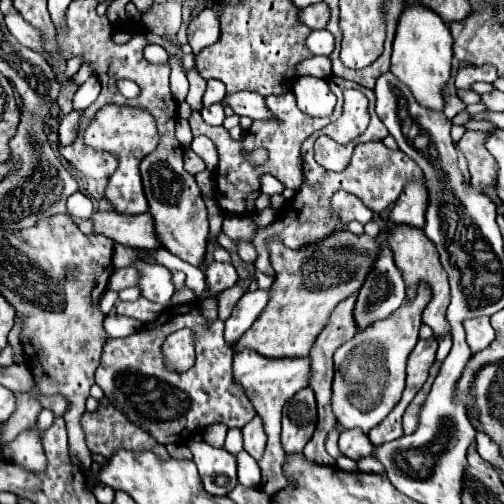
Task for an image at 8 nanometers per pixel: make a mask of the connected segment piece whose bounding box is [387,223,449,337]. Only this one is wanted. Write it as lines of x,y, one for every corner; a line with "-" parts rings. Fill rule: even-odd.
403,223
389,225
387,243
389,243
391,251
393,251
395,265
399,267
399,271
403,275
403,281
405,281
405,287
407,287
407,297
415,295
419,281
429,283
429,287
433,289
433,299
423,311
423,323
427,323
433,329
435,337
441,337
441,335
449,333
447,319
445,319
445,311
447,311
447,305
449,305
449,281
447,281
447,273
443,271
443,267
439,263
439,253
435,251
435,245
423,235
423,229
407,227

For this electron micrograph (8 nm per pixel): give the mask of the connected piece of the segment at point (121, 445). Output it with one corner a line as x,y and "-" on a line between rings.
107,397
99,399
99,407
95,411
85,411
81,417
81,425
85,431
85,439
87,439
87,447
91,453
99,453
103,457
111,457
115,451
119,449
129,449
129,451
153,451
155,455
159,455
159,459
169,459
169,453
163,445
155,443
155,439
151,435
147,435
143,429
139,429
137,425
133,425

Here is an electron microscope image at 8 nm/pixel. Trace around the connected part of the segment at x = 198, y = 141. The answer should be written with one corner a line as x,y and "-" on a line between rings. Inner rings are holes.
195,137
193,143
191,143
191,149
207,163
209,171
213,171
217,167
217,151
215,151
215,145
211,143
211,139

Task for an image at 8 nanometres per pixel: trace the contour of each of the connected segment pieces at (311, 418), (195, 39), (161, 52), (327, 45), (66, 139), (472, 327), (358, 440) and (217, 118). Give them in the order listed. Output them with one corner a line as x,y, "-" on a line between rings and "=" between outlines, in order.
309,387
297,391
283,405
283,449
285,453
301,453
317,425
317,405
=
219,3
213,7
205,7
191,23
187,29
189,45
193,49
193,55
197,55
201,49
213,45
219,39
=
147,45
145,47
145,57
151,63
165,63
165,61
169,61
169,55
167,55
167,51
161,45
=
313,30
307,37
307,47
313,55
329,56
334,50
334,36
327,30
=
73,111
73,113
63,117
63,121
59,125
59,141
61,141
61,145
71,145
75,141
77,131
79,131
81,115
83,115
83,111
=
475,317
475,319
467,319
463,323
465,331
467,331
467,343
471,347
473,353
483,351
487,345
493,343
495,339
495,331
489,323
489,317
=
343,429
339,435
339,449
343,451
345,457
359,461
361,457
371,455
373,445
369,441
367,435
363,435
363,431
359,429
=
215,103
215,105
211,105
211,107
201,109
201,115
203,115
205,123
209,123
209,125
223,125
223,119
225,119
223,105
221,105
221,103

